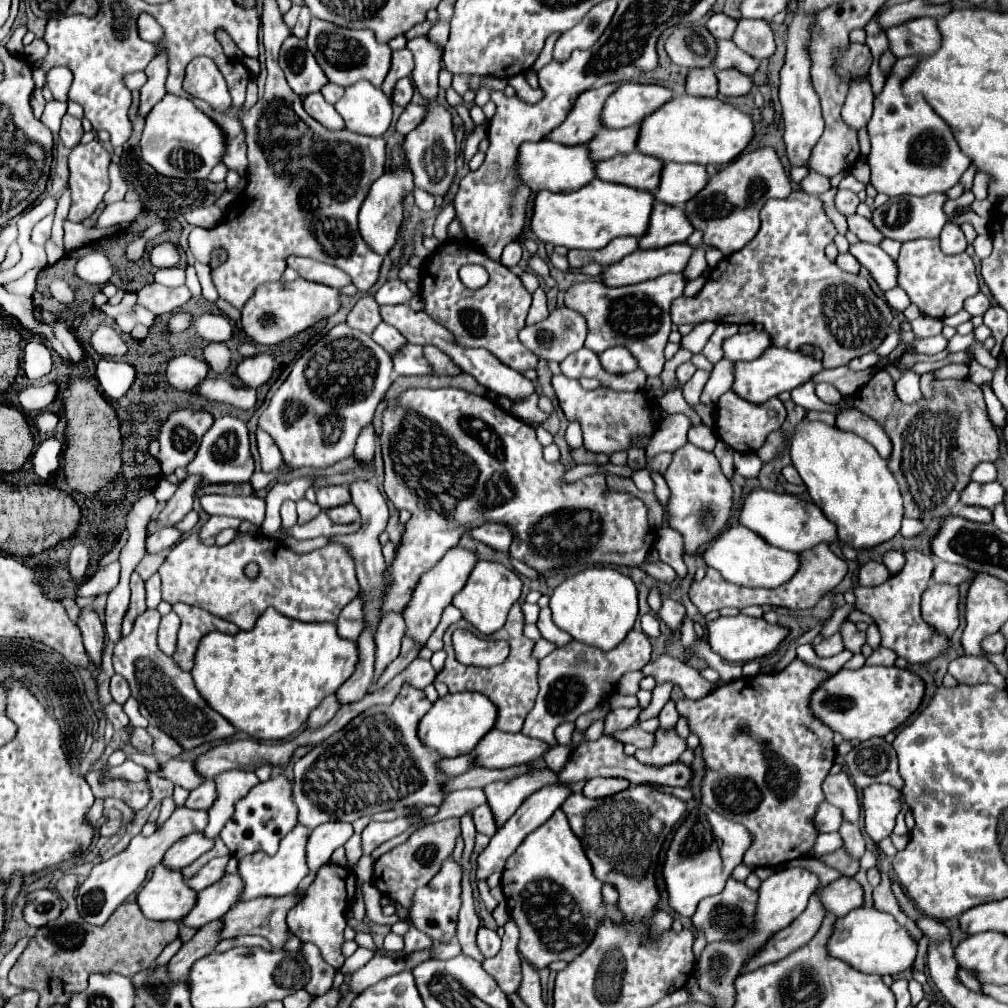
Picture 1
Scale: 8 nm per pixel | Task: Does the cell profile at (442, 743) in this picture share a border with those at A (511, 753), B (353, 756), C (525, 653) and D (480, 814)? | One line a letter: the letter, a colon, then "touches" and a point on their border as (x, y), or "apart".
A: touches (480, 739)
B: touches (418, 737)
C: touches (484, 696)
D: apart

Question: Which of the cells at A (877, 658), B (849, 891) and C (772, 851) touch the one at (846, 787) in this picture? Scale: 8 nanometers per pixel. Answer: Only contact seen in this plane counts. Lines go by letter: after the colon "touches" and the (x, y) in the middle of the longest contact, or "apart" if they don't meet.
A: apart
B: apart
C: touches (822, 789)

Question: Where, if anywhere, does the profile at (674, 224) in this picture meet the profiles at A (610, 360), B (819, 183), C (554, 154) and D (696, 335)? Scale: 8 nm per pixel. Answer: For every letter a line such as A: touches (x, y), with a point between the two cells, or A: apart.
A: apart
B: apart
C: apart
D: apart

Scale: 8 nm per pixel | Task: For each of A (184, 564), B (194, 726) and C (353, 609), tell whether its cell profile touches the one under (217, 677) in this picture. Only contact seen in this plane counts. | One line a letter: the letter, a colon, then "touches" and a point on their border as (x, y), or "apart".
A: touches (286, 616)
B: touches (210, 705)
C: touches (342, 636)

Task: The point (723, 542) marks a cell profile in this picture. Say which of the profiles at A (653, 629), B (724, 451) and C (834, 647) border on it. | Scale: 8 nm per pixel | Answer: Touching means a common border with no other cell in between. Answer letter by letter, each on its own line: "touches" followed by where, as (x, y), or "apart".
A: apart
B: apart
C: apart

